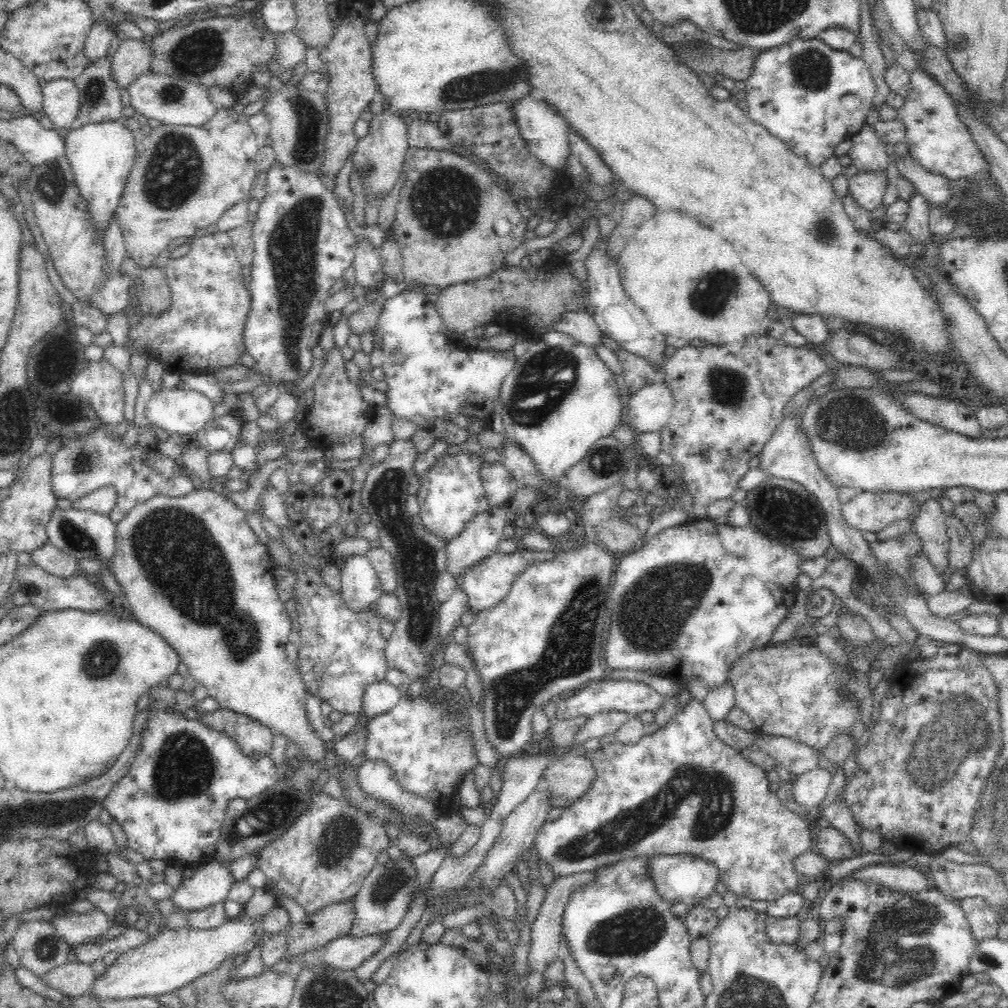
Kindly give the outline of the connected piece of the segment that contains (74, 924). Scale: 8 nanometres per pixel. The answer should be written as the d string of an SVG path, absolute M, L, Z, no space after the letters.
M96 908L88 911L86 914L56 913L50 920L50 923L54 925L58 936L64 938L69 946L82 945L90 938L95 938L99 941L99 937L104 935L110 927L108 915Z

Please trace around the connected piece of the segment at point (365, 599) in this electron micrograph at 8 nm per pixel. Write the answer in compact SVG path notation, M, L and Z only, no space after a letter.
M356 554L348 557L344 564L344 568L341 569L341 597L346 607L352 612L368 611L368 606L372 602L378 600L378 596L384 591L379 583L378 575L373 569L369 559L364 556L356 556Z

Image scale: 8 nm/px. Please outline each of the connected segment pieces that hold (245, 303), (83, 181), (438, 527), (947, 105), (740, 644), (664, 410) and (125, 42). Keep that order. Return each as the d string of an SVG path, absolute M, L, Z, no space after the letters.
M217 231L214 233L205 233L202 237L192 238L188 240L190 244L190 250L186 255L178 258L169 258L166 263L166 267L163 268L165 276L171 291L171 304L166 308L162 315L150 315L150 313L139 312L142 316L138 324L129 328L128 339L129 346L124 346L131 355L138 353L146 353L148 358L156 359L163 364L164 370L169 370L173 373L192 373L198 374L204 372L212 372L216 374L216 371L220 368L234 366L240 364L242 354L248 353L246 345L244 345L244 330L246 328L246 320L250 314L251 297L248 288L247 279L242 275L243 265L239 263L239 259L233 249L232 239L228 236L227 232Z
M102 120L84 124L80 128L72 128L64 136L66 157L73 168L75 183L81 198L86 200L86 210L97 230L104 231L108 226L108 220L114 214L114 208L118 206L137 157L138 135L139 133L132 132L120 120Z
M462 452L450 456L442 455L429 468L419 484L417 502L420 504L422 528L437 534L444 540L452 540L458 536L466 524L489 506L482 481L480 481L480 466L483 460L475 453Z
M920 68L910 73L910 80L911 91L904 98L902 108L897 110L896 119L905 126L904 141L911 157L927 171L941 174L952 181L977 179L988 173L989 164L985 156L956 115L954 103L945 88Z
M694 519L682 525L671 526L653 536L642 548L620 555L621 559L614 571L614 584L610 585L607 597L607 608L610 612L607 633L604 641L605 668L612 670L629 669L652 672L656 676L674 681L682 687L688 688L692 680L702 680L708 691L728 682L731 668L744 656L753 650L770 644L772 632L776 630L778 622L788 614L788 608L794 604L797 591L796 577L800 574L798 564L802 558L792 549L781 546L776 539L762 534L758 529L750 527L736 528L730 525L717 524L713 519Z
M664 382L646 385L630 395L626 414L630 425L637 432L656 432L662 430L674 407L674 398Z
M125 38L120 40L112 56L112 77L124 90L138 76L148 73L152 68L154 51L143 40Z

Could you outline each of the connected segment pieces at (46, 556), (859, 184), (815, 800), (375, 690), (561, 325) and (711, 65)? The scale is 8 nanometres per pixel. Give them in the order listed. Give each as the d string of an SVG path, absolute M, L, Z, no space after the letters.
M49 541L40 546L40 549L30 552L30 555L30 564L44 569L51 575L68 578L81 573L78 559L64 554Z
M885 170L858 171L847 178L849 193L862 208L872 211L882 206L882 198L888 186L888 177Z
M816 768L810 770L802 776L797 776L796 780L790 784L791 794L807 811L814 810L820 805L822 798L826 797L828 788L833 778L833 770Z
M385 678L366 687L362 697L362 715L364 719L374 718L388 712L398 704L402 693Z
M587 311L566 312L557 321L556 331L564 332L578 343L586 344L590 348L604 345L603 339L606 336L599 330L596 322Z
M690 40L668 44L681 64L688 66L696 75L710 75L716 79L718 75L726 75L732 80L744 80L750 76L753 63L760 53L750 47L740 46L737 50L726 50L718 47L718 43L708 40Z

